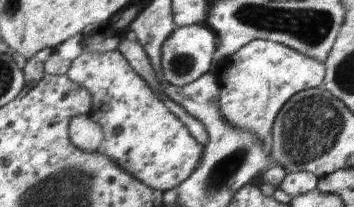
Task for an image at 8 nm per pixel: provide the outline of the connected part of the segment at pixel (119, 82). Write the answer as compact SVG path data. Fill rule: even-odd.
M84 48L72 61L66 77L90 93L88 114L104 133L96 153L102 153L150 189L172 191L200 165L203 146L116 48L104 53L90 53Z

